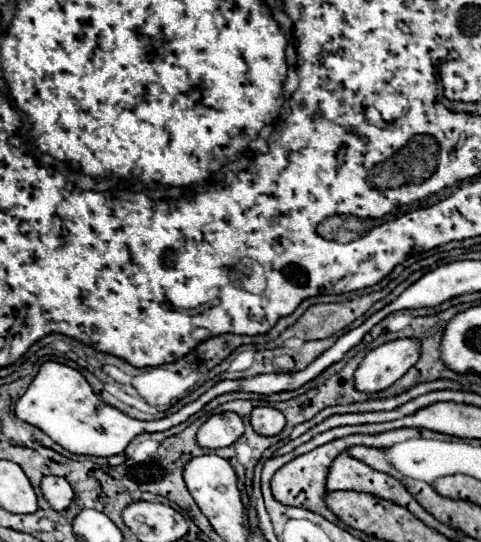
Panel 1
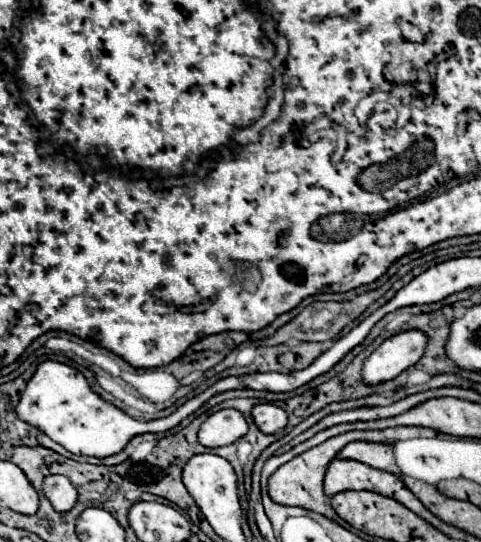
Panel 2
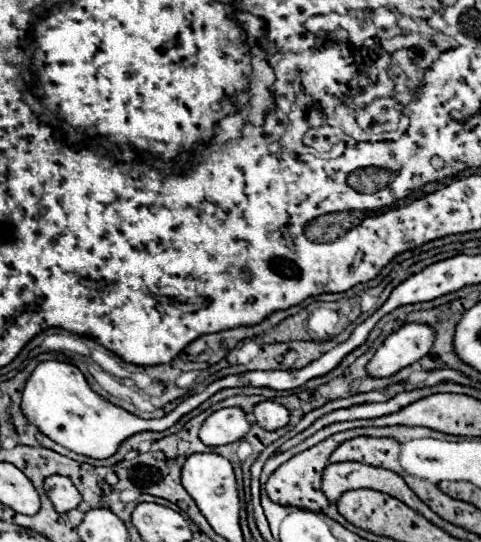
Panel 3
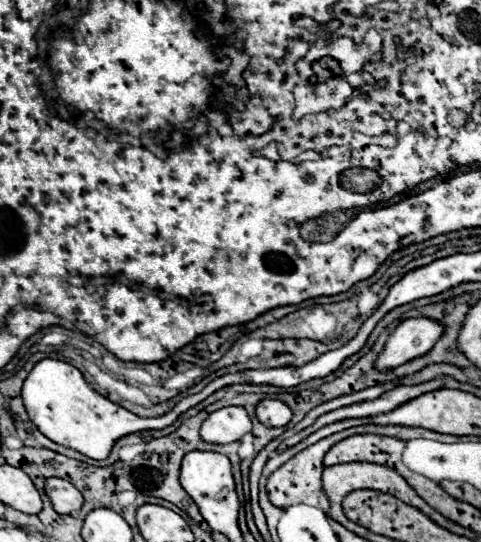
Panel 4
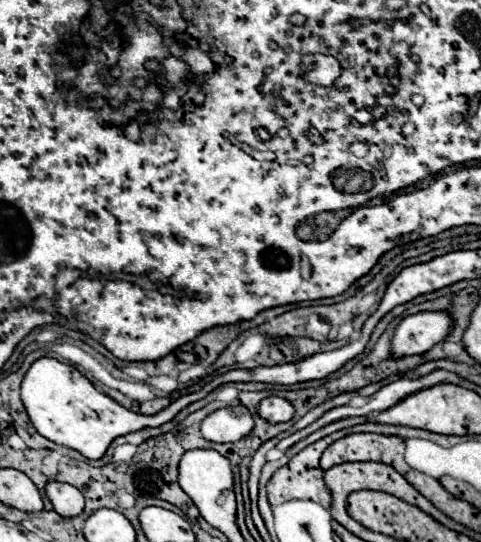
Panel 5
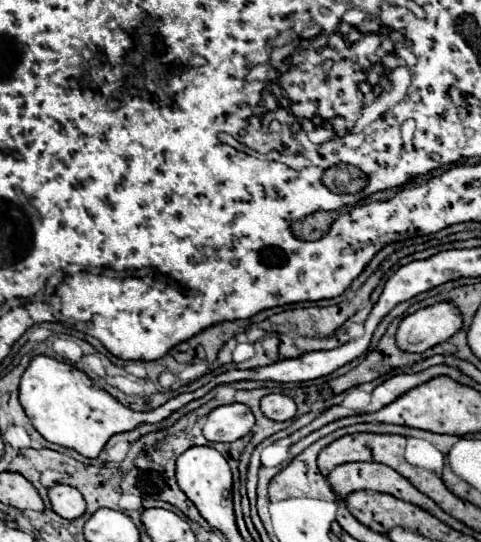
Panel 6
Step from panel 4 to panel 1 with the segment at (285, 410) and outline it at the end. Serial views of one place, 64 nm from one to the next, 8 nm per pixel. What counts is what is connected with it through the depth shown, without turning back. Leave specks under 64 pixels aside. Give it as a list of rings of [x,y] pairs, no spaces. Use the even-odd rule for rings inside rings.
[[[258,406],[252,410],[250,424],[252,424],[254,432],[258,432],[262,436],[276,436],[282,432],[286,420],[280,410],[270,408],[270,406]]]

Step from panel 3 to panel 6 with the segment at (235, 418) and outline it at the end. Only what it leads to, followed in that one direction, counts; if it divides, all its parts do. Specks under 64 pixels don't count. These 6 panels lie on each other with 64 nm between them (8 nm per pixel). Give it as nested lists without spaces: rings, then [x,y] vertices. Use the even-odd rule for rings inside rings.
[[[226,404],[212,410],[204,424],[202,432],[210,442],[234,442],[246,436],[254,426],[254,416],[244,404]]]

